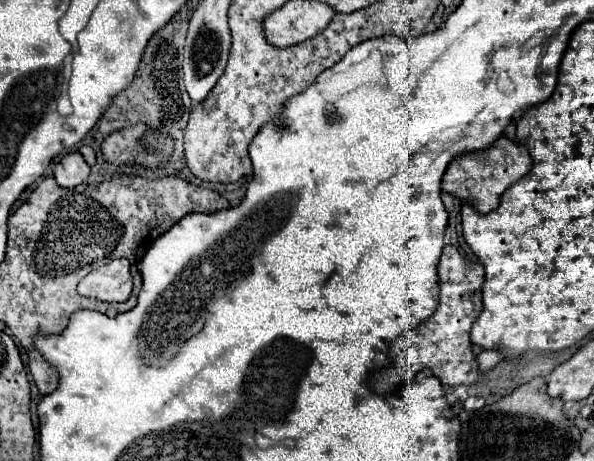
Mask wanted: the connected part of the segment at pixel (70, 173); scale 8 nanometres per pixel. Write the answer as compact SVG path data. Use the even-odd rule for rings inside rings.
M67 153L57 165L55 165L55 169L53 169L53 175L55 175L55 179L57 179L57 183L61 185L61 187L75 187L75 185L79 185L79 183L83 183L83 181L87 181L89 179L89 173L91 173L91 169L89 169L89 165L85 163L85 159L83 159L83 155L81 153Z

